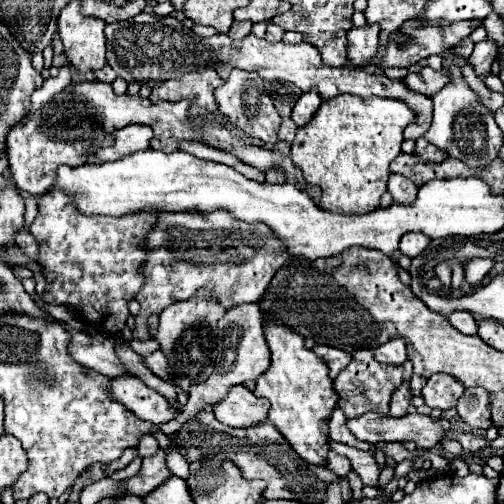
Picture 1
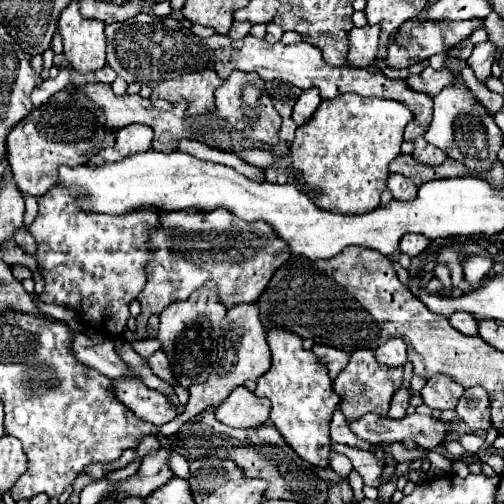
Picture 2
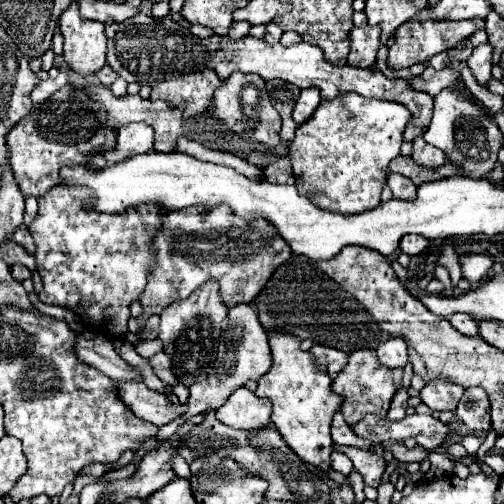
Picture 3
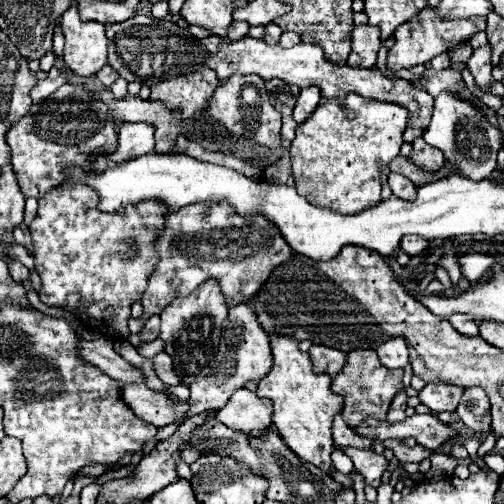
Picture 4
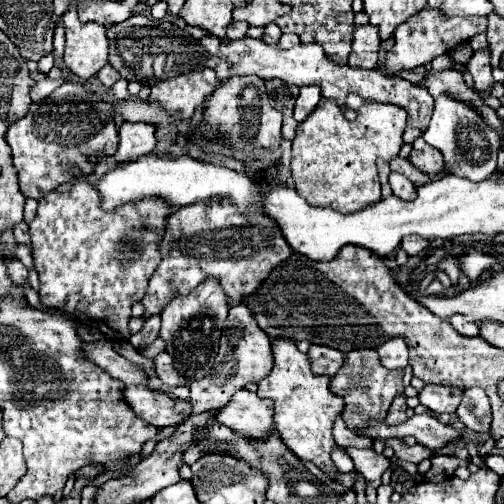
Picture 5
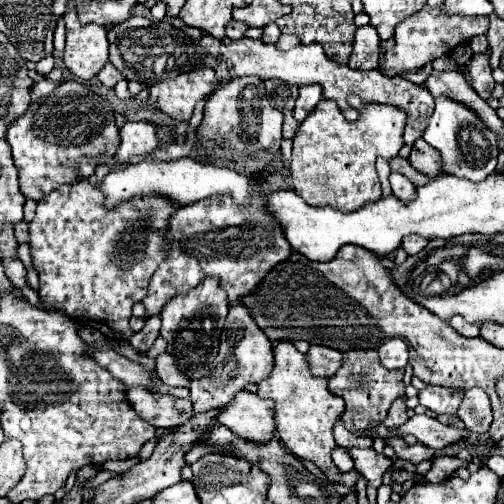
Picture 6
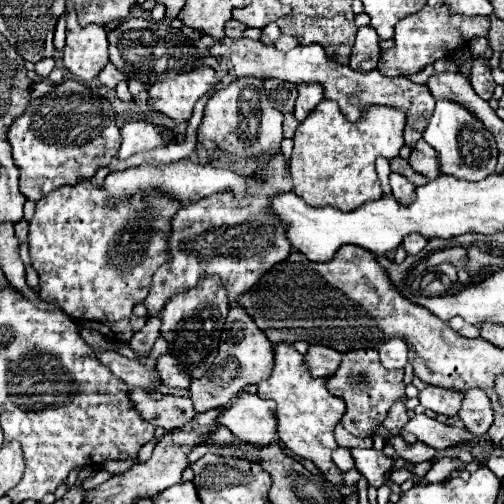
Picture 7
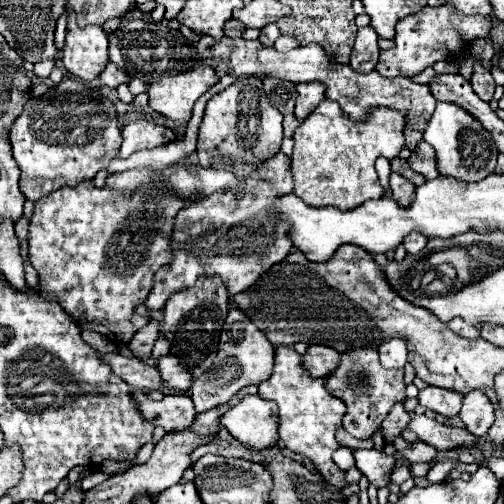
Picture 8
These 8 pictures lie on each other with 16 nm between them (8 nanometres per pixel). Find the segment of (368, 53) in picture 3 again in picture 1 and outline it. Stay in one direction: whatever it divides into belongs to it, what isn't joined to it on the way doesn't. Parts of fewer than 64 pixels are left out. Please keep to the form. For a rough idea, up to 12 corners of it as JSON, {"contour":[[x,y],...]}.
{"contour":[[376,24],[350,28],[348,60],[368,64],[380,42]]}

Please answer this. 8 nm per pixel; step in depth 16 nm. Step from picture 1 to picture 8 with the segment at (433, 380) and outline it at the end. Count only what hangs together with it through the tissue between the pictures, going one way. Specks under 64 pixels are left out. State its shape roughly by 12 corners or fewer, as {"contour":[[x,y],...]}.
{"contour":[[438,386],[420,390],[424,408],[454,418],[462,394]]}

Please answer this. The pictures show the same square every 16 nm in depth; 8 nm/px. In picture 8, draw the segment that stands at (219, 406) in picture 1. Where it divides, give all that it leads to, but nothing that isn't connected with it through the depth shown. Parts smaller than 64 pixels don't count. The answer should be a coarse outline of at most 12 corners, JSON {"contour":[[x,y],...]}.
{"contour":[[242,396],[220,416],[242,444],[278,442],[276,402]]}

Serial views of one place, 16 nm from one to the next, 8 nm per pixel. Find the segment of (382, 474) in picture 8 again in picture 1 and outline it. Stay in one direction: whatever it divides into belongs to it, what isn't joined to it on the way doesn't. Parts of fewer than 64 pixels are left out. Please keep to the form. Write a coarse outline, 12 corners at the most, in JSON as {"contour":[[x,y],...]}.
{"contour":[[330,442],[330,450],[346,456],[366,486],[378,486],[380,468],[372,452]]}

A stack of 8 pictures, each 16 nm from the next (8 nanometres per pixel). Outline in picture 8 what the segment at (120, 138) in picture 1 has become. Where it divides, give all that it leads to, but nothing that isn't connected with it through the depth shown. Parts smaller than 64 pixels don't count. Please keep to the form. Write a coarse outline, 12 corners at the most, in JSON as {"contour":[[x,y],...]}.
{"contour":[[152,120],[122,126],[120,158],[174,140]]}

